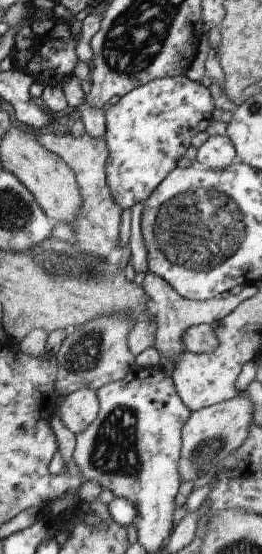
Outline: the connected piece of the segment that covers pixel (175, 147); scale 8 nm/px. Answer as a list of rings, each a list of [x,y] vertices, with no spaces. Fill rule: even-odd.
[[[180,77],[156,78],[128,91],[105,112],[104,141],[108,149],[105,176],[114,203],[123,211],[135,204],[143,204],[162,179],[176,169],[177,161],[184,157],[190,140],[210,124],[214,104],[207,87],[197,81]]]

